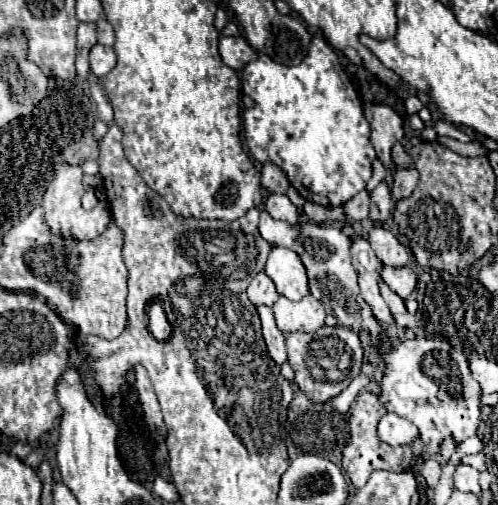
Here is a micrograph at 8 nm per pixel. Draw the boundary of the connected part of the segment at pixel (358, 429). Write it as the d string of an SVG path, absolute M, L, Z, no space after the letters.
M363 392L359 394L353 410L351 410L351 440L343 450L343 470L345 474L351 478L355 488L363 488L365 482L369 480L369 476L375 470L389 470L389 472L405 472L411 468L413 462L413 452L409 446L389 446L385 442L379 440L377 436L377 424L379 418L385 414L387 410L383 410L383 404L379 402L379 398L371 392Z

